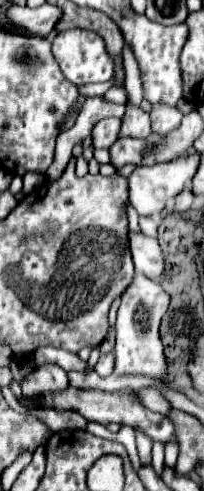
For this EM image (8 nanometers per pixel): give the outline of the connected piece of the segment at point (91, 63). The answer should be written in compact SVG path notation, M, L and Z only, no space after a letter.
M75 28L57 34L53 40L53 56L61 66L63 76L73 84L105 82L114 74L114 63L106 51L103 39L91 30Z

